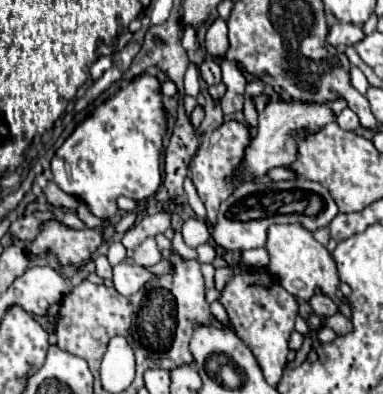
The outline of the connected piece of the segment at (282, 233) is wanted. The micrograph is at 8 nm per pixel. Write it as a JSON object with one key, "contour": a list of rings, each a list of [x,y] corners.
{"contour":[[[277,224],[269,226],[269,238],[265,244],[269,252],[269,272],[271,276],[295,298],[309,300],[315,294],[325,294],[329,298],[335,296],[335,290],[339,288],[339,274],[337,264],[329,250],[321,246],[313,234],[299,226],[299,224]]]}

